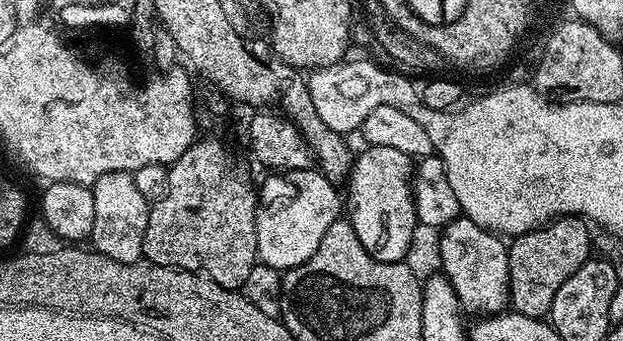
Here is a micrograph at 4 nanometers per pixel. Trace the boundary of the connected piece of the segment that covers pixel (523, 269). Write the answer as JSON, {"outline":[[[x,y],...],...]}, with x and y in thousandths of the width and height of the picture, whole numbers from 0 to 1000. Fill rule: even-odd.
{"outline":[[[894,636],[867,672],[839,683],[815,718],[819,830],[815,868],[823,909],[846,930],[878,933],[886,915],[889,865],[896,842],[928,795],[947,760],[950,695],[944,686],[947,660],[936,636]]]}

